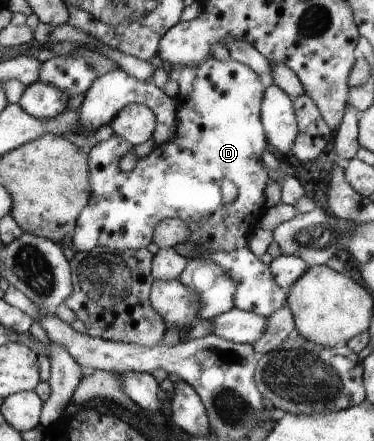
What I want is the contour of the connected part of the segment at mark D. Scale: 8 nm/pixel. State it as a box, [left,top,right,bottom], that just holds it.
[72,56,288,319]

